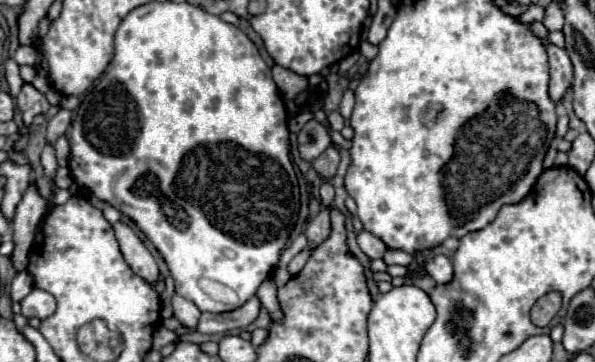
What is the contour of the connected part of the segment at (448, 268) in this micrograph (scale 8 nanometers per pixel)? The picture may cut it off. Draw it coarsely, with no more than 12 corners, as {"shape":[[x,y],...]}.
{"shape":[[435,256],[425,264],[427,274],[437,284],[453,278],[453,266],[447,256]]}

